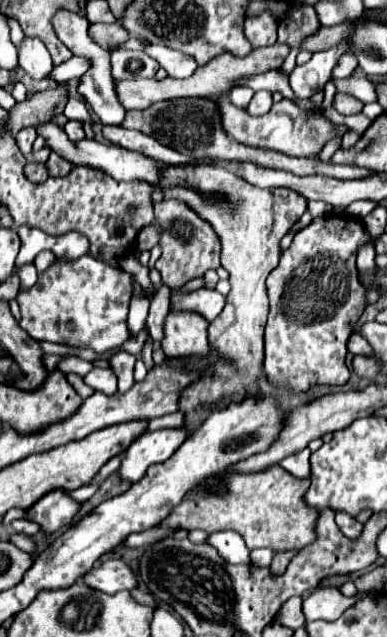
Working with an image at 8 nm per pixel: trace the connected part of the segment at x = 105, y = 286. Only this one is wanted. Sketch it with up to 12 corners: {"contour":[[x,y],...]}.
{"contour":[[56,258],[18,292],[38,342],[106,352],[130,338],[132,276]]}

